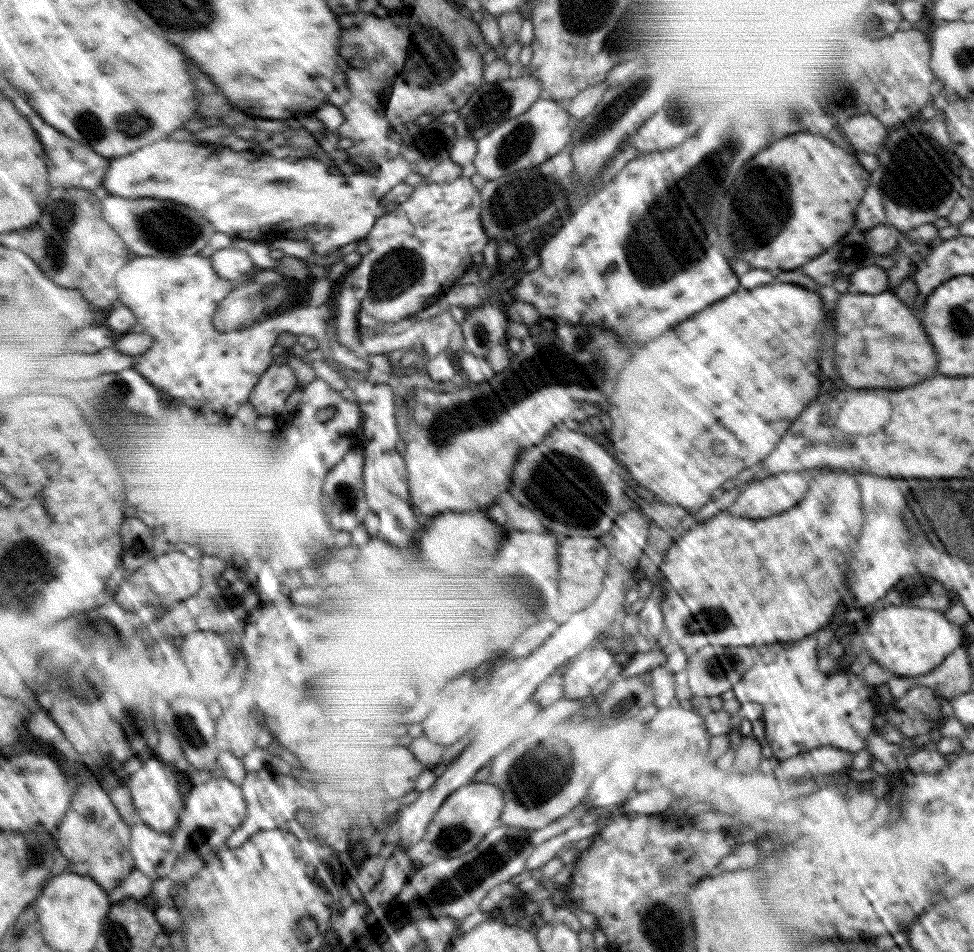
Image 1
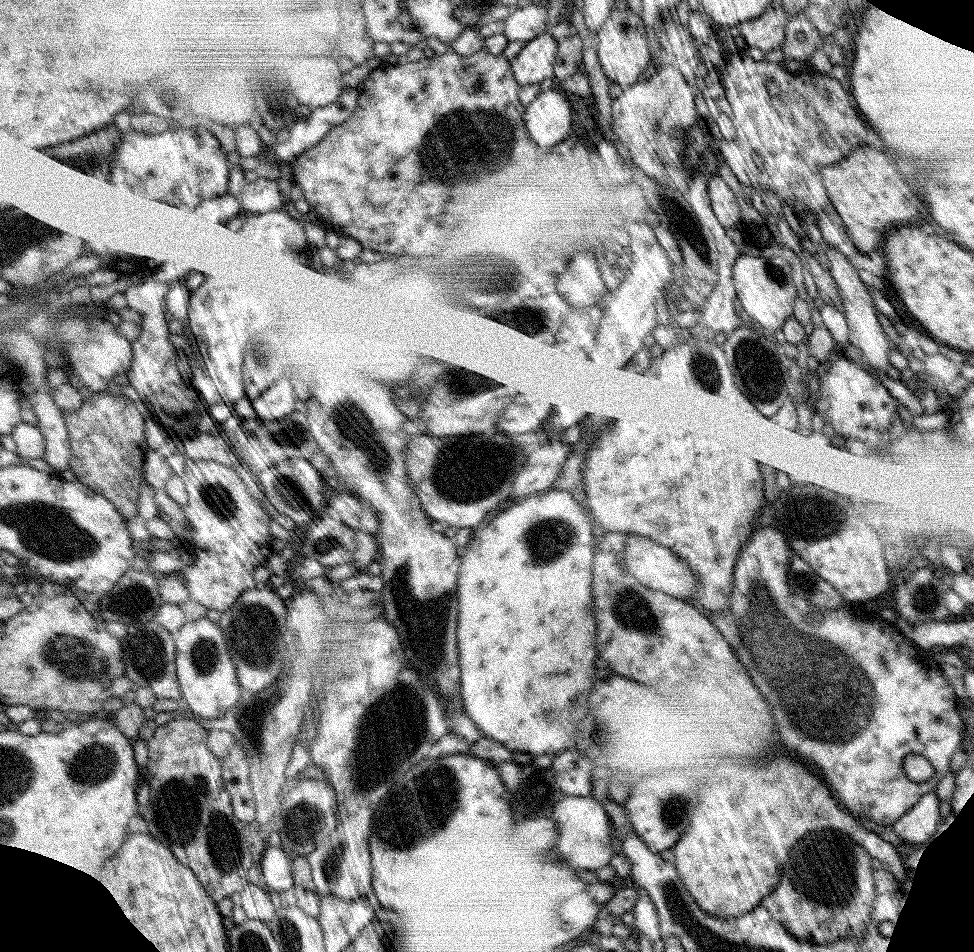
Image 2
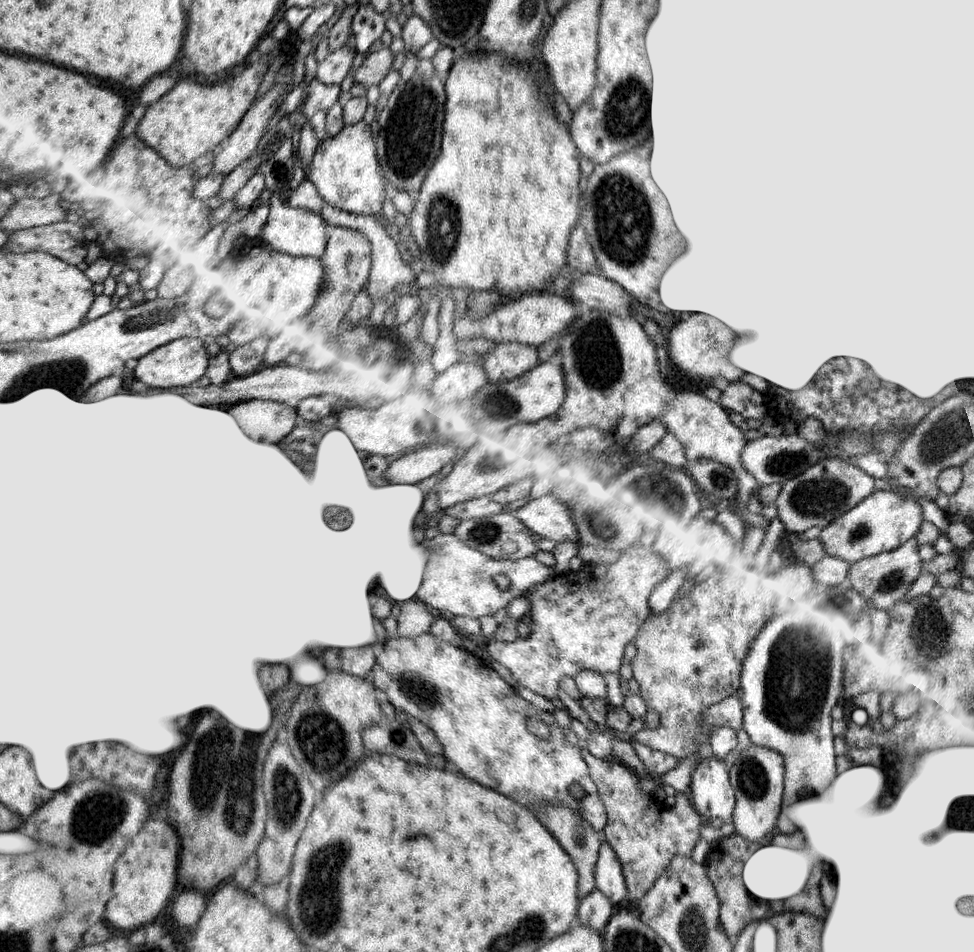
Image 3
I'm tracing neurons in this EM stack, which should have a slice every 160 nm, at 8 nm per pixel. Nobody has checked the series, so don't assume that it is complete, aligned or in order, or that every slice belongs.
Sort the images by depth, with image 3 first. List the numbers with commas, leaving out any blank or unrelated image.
3, 2, 1

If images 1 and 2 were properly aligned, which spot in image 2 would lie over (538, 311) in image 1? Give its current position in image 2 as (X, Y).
(368, 598)

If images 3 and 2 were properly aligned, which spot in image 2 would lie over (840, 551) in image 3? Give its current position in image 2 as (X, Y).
(191, 616)

